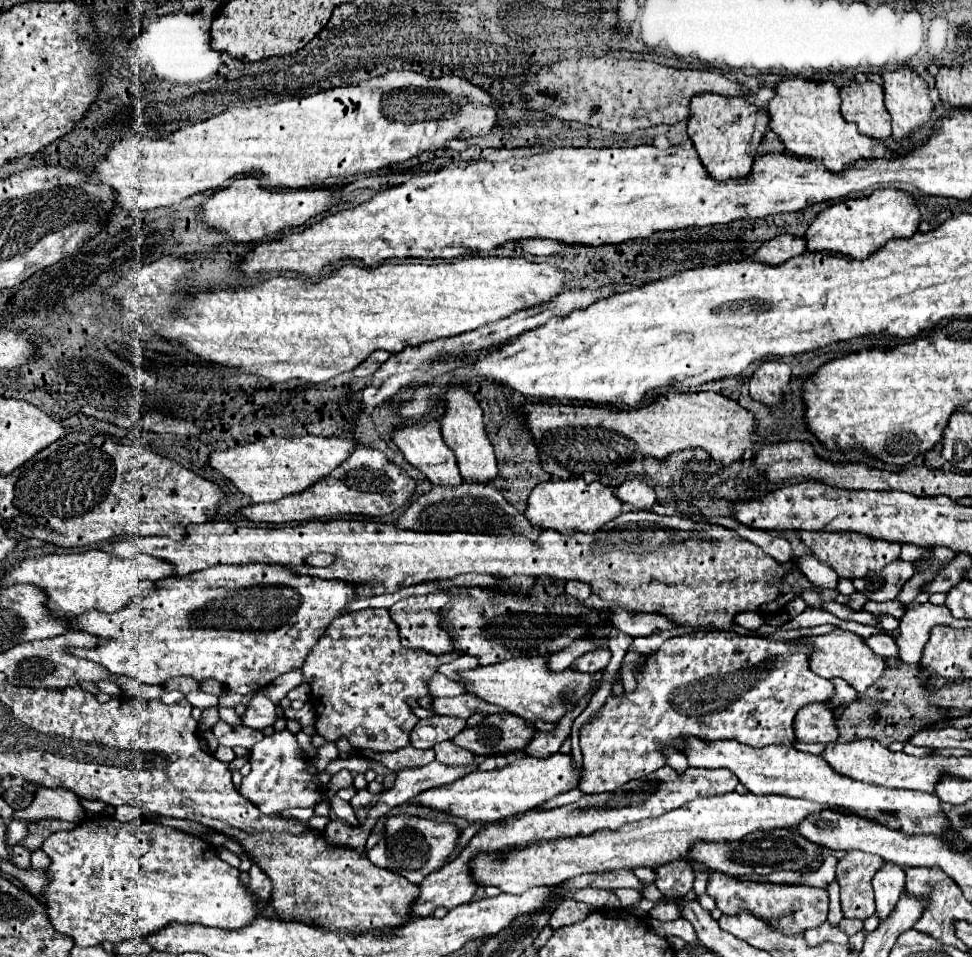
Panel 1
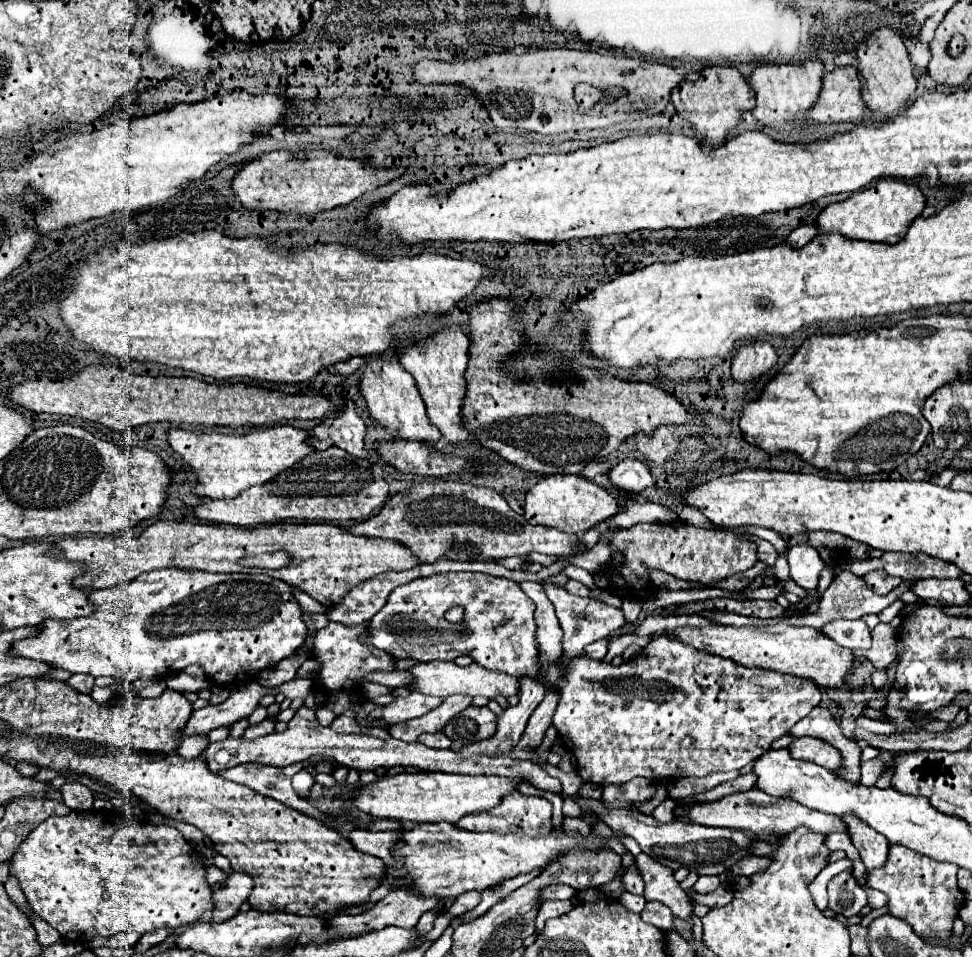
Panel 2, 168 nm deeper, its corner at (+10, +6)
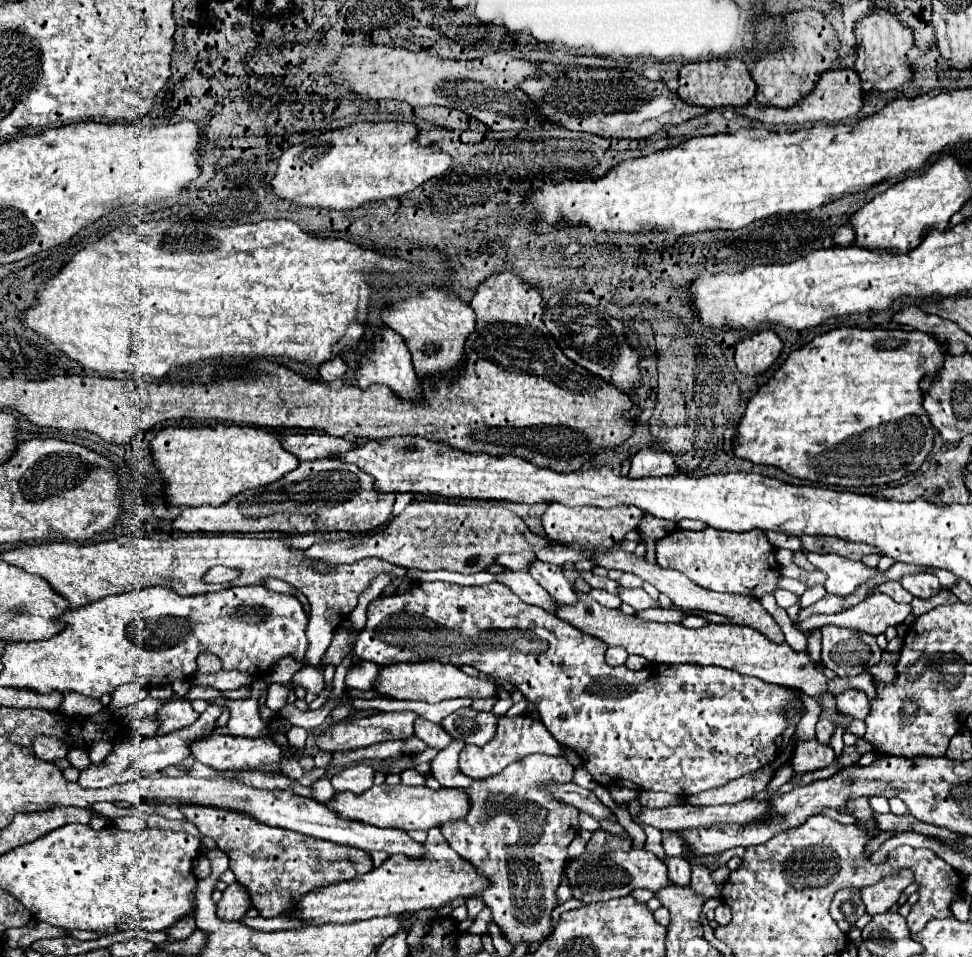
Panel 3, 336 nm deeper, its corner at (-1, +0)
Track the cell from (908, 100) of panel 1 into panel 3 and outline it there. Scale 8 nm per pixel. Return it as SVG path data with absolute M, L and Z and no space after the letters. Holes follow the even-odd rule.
M878 11L874 15L868 15L856 23L854 35L858 45L854 69L858 71L862 83L870 83L868 87L870 91L876 93L896 91L898 87L914 81L914 71L908 59L908 51L914 47L914 37L912 31L902 23L898 23L894 15L890 15L888 11Z

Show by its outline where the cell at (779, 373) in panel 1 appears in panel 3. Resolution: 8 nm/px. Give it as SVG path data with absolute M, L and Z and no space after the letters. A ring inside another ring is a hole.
M772 331L756 333L736 345L736 367L744 375L762 375L770 365L776 363L782 351L782 341Z

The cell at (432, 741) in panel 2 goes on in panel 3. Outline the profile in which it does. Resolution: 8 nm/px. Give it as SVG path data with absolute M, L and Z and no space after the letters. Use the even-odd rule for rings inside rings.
M420 717L418 723L414 723L414 729L416 729L414 735L418 739L422 739L428 747L434 747L438 751L446 749L452 743L452 737L440 725L436 725L436 723L432 723L432 721L424 719L424 717Z

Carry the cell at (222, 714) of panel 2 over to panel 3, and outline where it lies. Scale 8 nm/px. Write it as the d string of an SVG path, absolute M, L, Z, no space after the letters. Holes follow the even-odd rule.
M210 705L192 725L174 731L170 735L162 737L130 737L126 741L116 741L110 755L104 759L102 765L90 765L80 773L78 785L84 789L100 789L100 787L110 787L114 783L126 783L126 781L136 781L140 777L152 775L156 771L166 769L168 765L182 763L190 755L190 743L196 739L208 739L216 731L216 719L218 719L218 705Z

